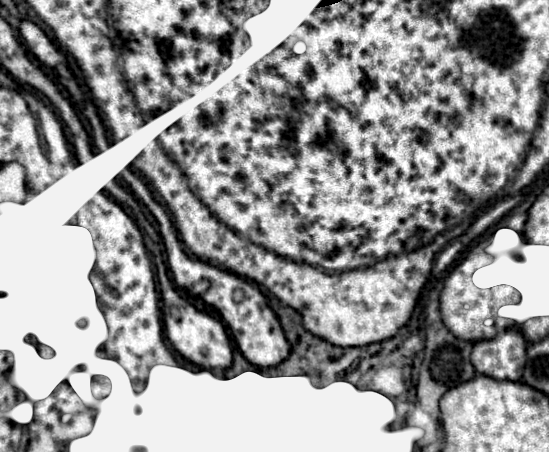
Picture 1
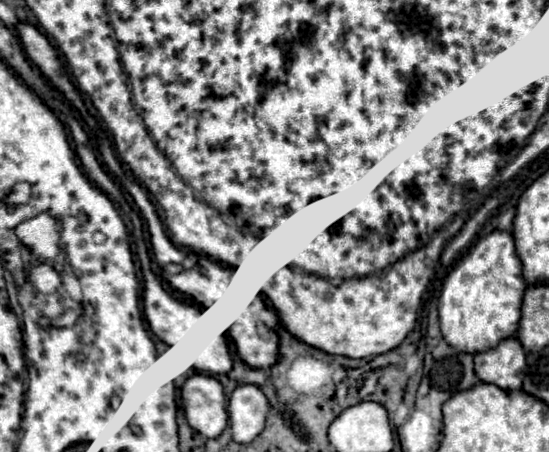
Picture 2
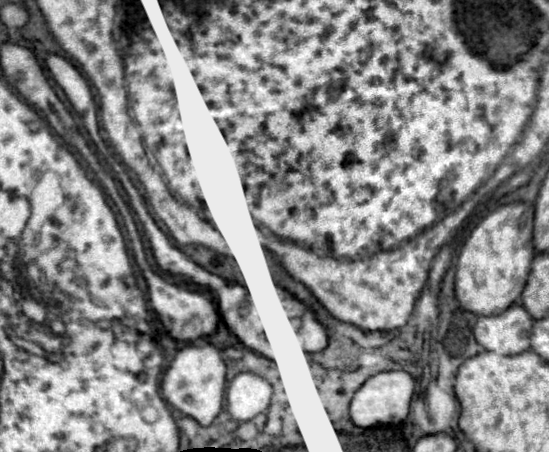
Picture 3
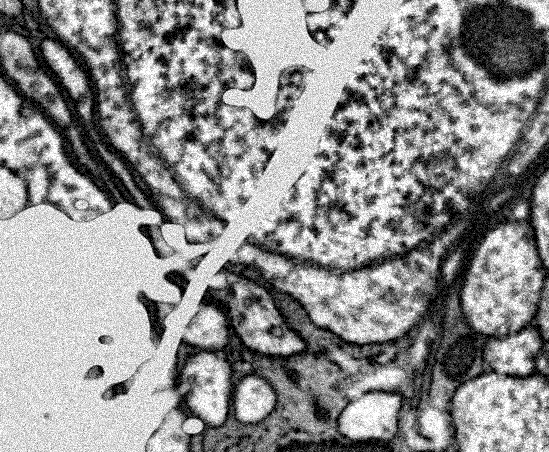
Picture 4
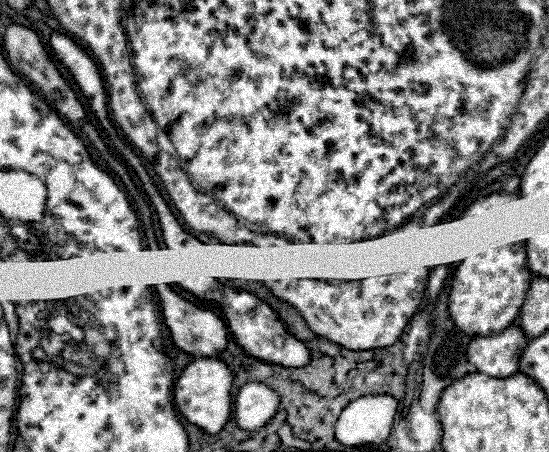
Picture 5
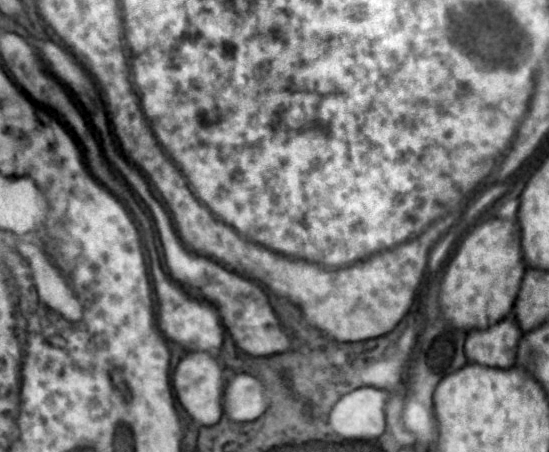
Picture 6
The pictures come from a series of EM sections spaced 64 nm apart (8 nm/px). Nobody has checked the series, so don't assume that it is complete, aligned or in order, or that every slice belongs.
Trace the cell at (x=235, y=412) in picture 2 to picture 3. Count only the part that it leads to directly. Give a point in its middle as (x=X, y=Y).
(x=247, y=396)

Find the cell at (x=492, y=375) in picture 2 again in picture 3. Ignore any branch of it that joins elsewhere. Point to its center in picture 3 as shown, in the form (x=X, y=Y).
(x=505, y=335)

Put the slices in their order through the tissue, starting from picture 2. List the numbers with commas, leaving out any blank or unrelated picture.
2, 1, 6, 4, 5, 3

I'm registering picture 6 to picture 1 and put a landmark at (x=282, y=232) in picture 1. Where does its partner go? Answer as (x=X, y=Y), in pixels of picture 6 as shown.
(x=278, y=227)

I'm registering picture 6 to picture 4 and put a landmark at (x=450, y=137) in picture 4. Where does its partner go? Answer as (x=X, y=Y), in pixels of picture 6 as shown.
(x=441, y=132)

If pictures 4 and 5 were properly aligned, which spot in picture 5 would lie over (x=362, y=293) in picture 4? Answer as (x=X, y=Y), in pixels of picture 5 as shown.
(x=357, y=303)

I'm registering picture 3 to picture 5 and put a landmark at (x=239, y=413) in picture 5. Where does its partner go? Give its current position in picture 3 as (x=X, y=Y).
(x=228, y=407)

